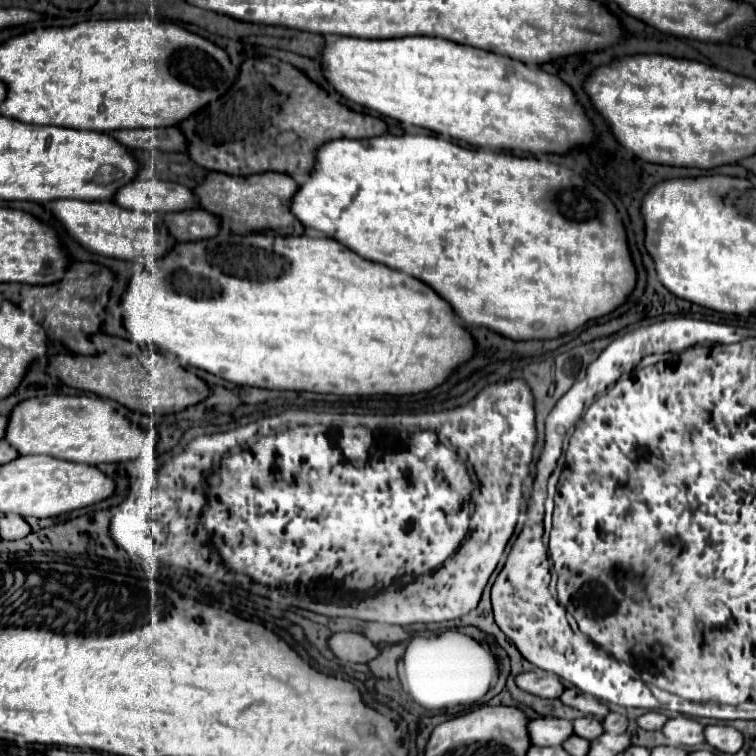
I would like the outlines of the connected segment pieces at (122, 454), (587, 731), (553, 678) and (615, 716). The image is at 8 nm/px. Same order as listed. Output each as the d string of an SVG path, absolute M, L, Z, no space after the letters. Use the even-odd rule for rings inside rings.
M84 393L78 396L41 396L41 398L29 398L11 412L9 426L5 440L19 450L19 454L47 454L53 458L69 460L69 462L85 462L85 464L115 464L115 462L129 462L137 460L145 446L151 442L151 452L155 452L157 446L157 432L145 432L141 426L133 424L127 416L119 414L115 410L114 402L100 398L94 394Z
M585 716L585 718L579 718L573 722L575 726L575 734L585 738L585 740L593 740L597 736L603 734L603 728L601 728L601 720L597 718L591 718L591 716Z
M539 668L519 674L515 682L519 688L523 688L535 696L541 696L541 698L559 698L565 690L565 686L561 684L557 674L545 672Z
M611 712L611 714L603 720L605 732L615 732L615 734L625 732L625 730L627 730L627 724L629 724L627 716L623 716L623 714L619 714L619 712Z

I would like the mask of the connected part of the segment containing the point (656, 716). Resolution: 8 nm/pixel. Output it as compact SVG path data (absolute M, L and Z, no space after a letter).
M647 712L637 720L637 724L643 730L661 730L665 726L665 720L669 720L669 718L665 714L661 714L661 712Z

